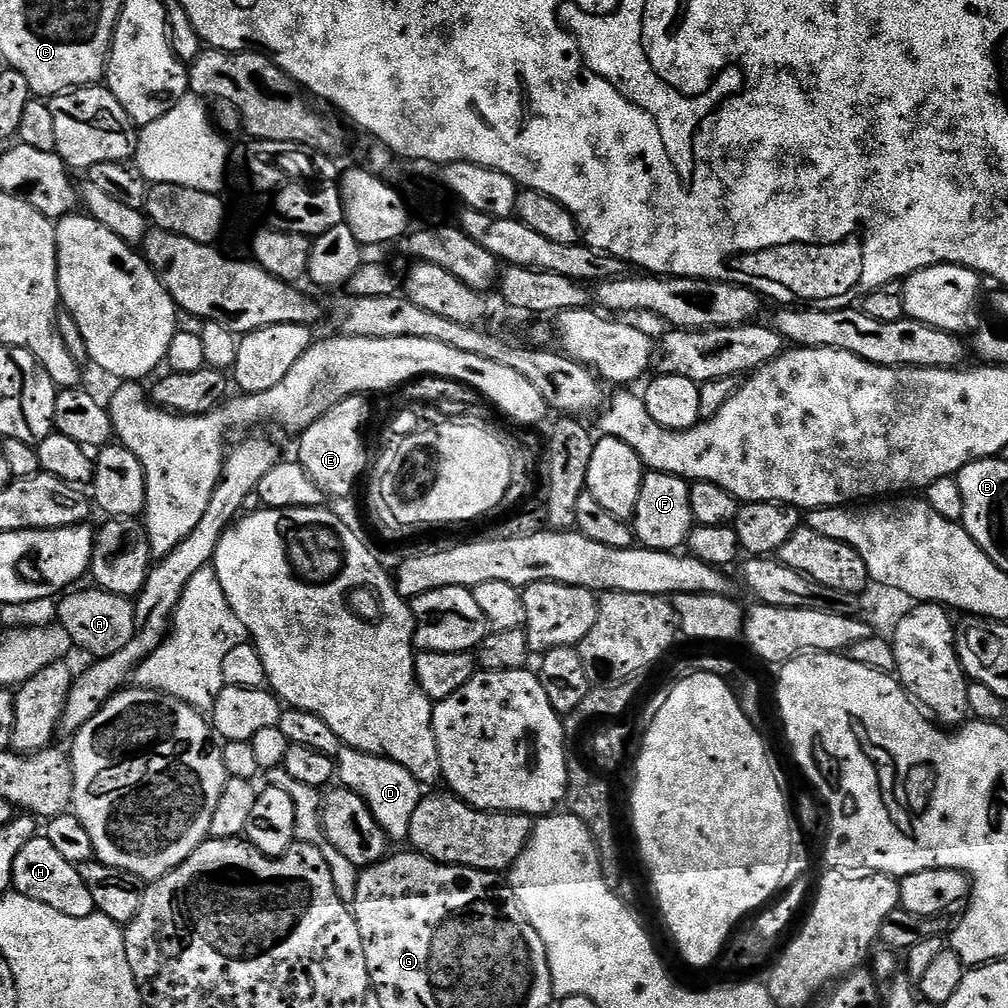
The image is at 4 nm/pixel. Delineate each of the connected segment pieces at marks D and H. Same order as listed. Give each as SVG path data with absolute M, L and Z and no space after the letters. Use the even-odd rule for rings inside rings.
M341 747L337 761L337 777L341 785L358 794L367 803L375 820L391 841L407 841L410 818L424 795L421 784L404 766L381 756L368 755L355 748Z
M38 834L26 842L22 850L18 850L18 858L14 858L12 888L26 898L34 898L34 902L42 902L50 906L50 910L58 910L58 914L66 914L70 918L86 918L96 912L94 898L90 898L90 890L86 890L86 882L82 882L79 867L66 862L66 858L54 850L54 845L44 834Z

